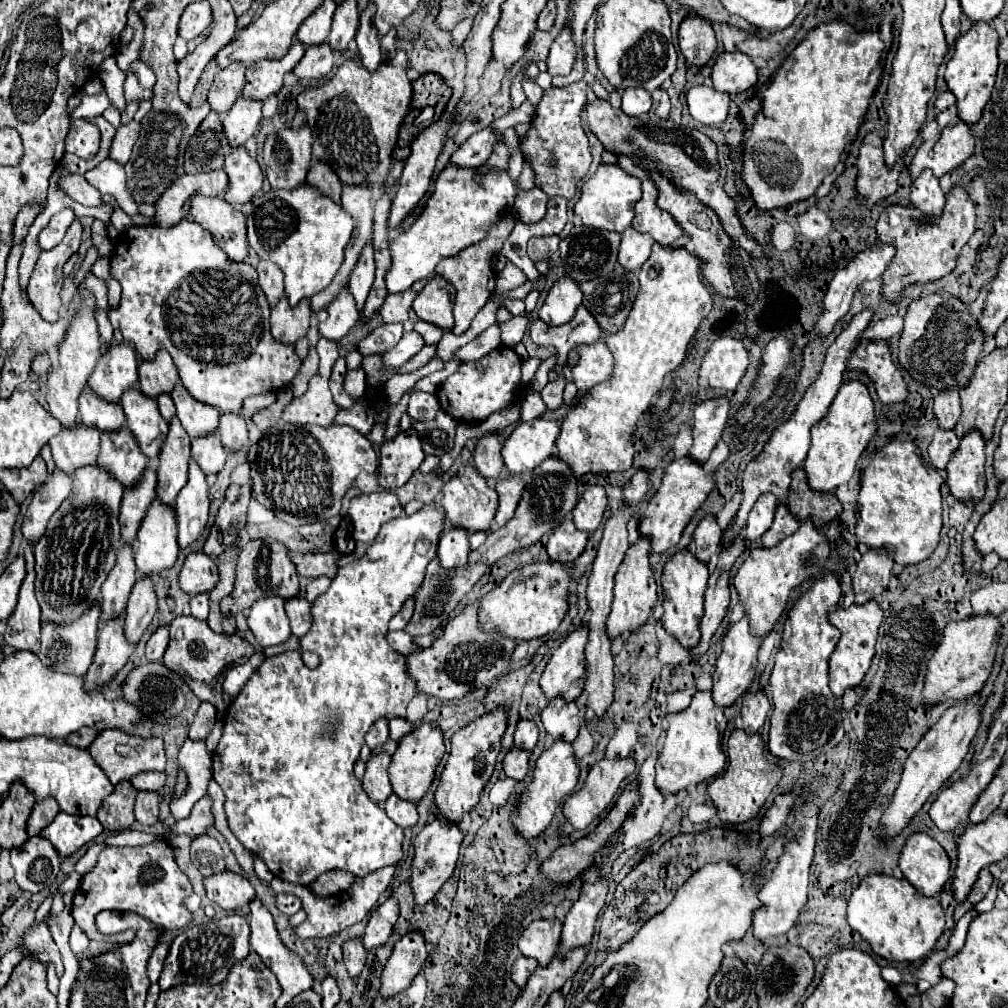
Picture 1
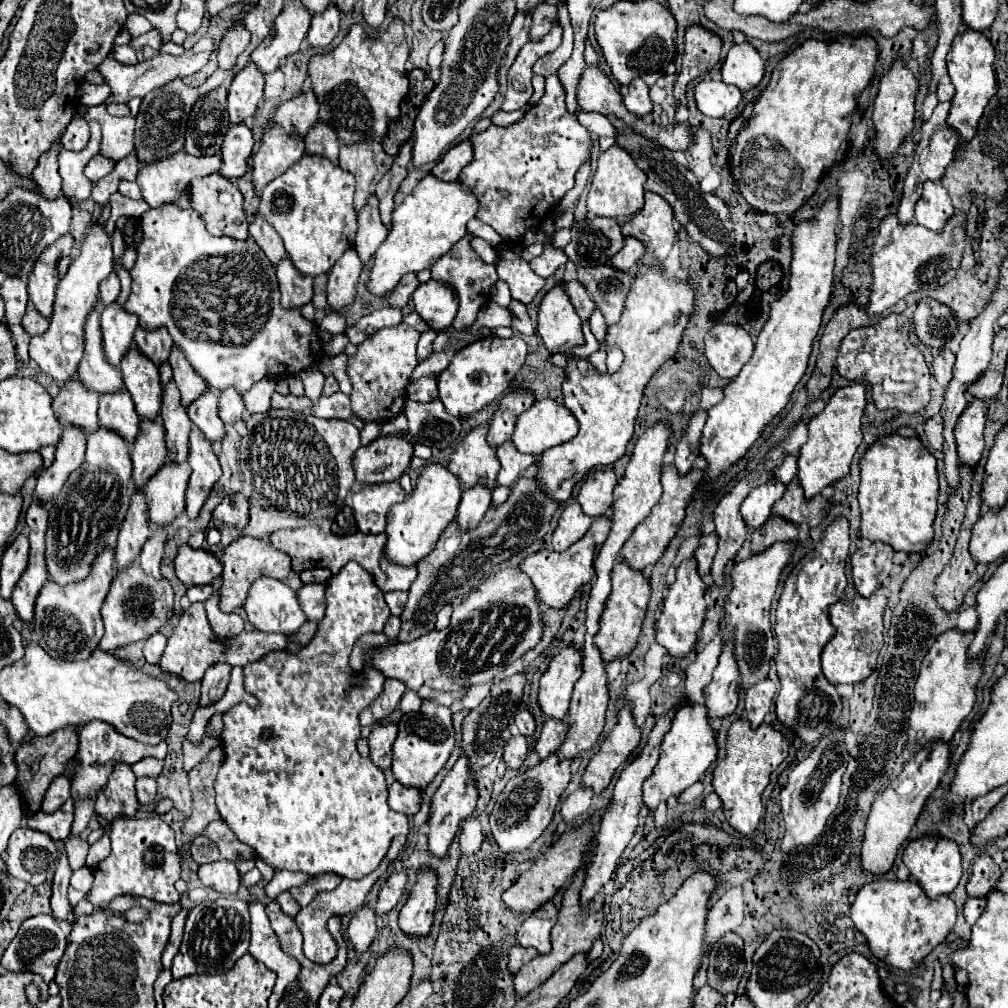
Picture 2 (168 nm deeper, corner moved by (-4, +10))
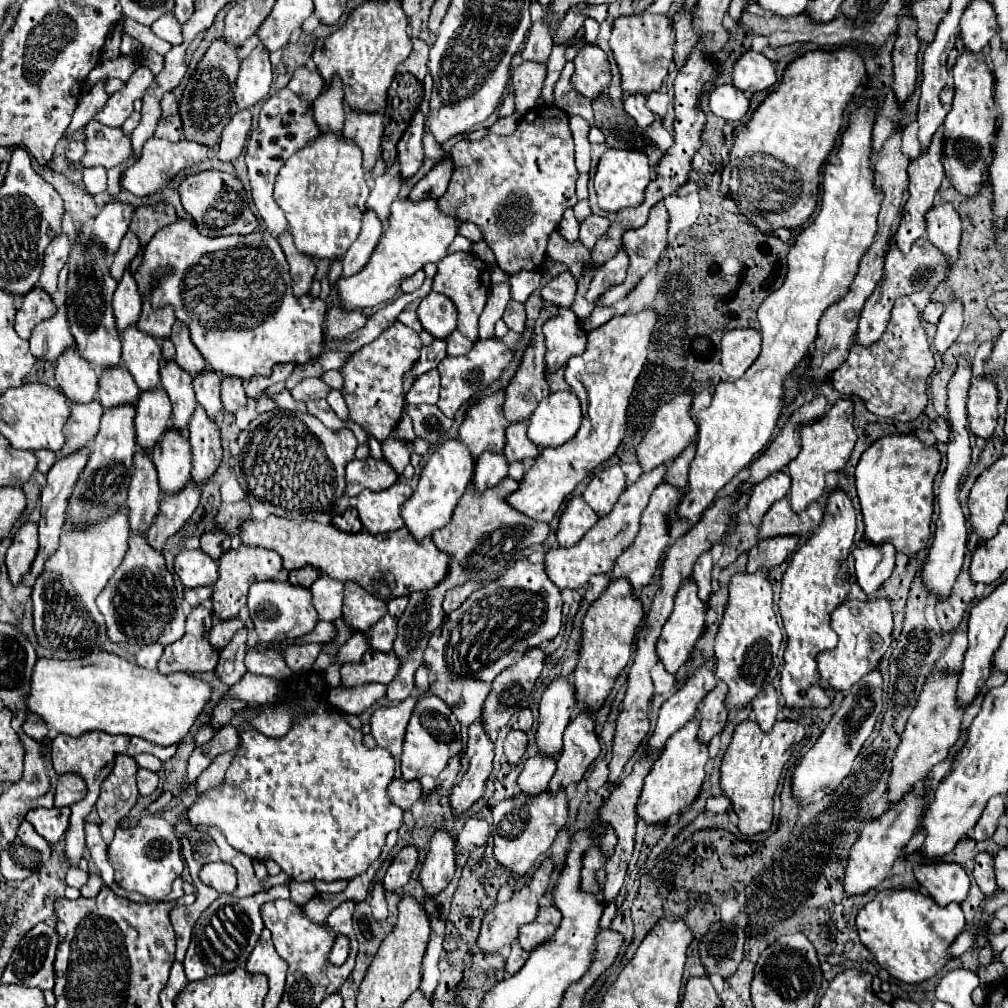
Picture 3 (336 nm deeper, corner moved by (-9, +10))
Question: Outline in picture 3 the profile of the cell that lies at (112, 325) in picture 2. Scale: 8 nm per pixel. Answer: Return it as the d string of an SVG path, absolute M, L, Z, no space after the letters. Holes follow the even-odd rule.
M125 270L123 278L113 296L113 310L117 318L117 328L123 332L131 324L137 324L141 314L141 294L137 290L137 282L129 270Z

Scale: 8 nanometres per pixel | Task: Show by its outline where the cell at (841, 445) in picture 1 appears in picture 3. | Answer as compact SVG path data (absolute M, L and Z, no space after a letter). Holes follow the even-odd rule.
M837 400L829 412L819 418L817 422L801 428L801 450L795 460L789 462L789 476L791 476L791 490L789 490L789 500L791 500L791 510L793 512L803 512L811 502L817 502L821 494L825 492L825 482L823 476L829 472L841 470L849 456L851 450L857 442L857 434L853 428L853 412L851 412L851 400Z

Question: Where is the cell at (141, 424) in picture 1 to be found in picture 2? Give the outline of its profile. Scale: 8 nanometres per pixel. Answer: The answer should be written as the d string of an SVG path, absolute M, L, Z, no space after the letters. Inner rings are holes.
M132 348L128 356L124 356L124 362L120 362L120 372L140 418L158 420L162 406L162 384L158 366L148 362L148 358Z

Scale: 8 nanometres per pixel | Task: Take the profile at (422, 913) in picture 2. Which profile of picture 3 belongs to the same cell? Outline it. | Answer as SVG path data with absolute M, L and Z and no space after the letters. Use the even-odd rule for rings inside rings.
M437 830L431 838L427 858L421 868L421 884L429 896L439 894L455 874L457 840L447 830Z

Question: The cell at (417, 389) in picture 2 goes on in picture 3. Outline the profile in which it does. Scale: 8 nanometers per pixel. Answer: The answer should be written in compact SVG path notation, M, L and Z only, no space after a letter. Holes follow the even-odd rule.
M437 368L425 372L415 380L407 394L409 404L435 404L439 400L439 372Z

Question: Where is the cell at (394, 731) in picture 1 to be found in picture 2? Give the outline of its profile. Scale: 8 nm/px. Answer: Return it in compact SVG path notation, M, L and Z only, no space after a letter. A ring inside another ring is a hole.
M406 690L404 696L402 696L402 700L400 700L400 710L402 710L402 714L418 712L420 710L420 704L422 704L420 696L416 692L412 692L412 690Z

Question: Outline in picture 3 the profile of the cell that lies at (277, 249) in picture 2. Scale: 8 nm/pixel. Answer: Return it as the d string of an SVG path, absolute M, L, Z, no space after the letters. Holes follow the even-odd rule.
M287 86L281 88L277 94L269 96L259 112L257 128L251 130L247 144L245 144L245 162L249 168L249 180L251 180L251 192L253 202L267 226L267 230L273 236L279 236L283 230L287 230L287 220L283 210L277 206L273 198L273 184L279 168L297 152L301 146L309 144L319 136L319 126L313 118L313 108L309 102L305 102L301 96L293 94Z

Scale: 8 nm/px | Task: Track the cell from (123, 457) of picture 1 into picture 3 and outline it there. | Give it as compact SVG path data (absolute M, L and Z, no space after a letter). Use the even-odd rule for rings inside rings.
M113 366L113 370L103 370L99 378L99 400L103 408L113 408L119 404L135 404L139 398L133 378L125 366Z

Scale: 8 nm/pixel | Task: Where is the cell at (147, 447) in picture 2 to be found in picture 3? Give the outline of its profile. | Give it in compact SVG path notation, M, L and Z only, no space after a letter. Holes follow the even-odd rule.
M159 386L157 390L153 390L153 394L139 394L135 416L137 444L149 452L157 444L157 440L167 432L169 424L171 406L165 390L161 390Z

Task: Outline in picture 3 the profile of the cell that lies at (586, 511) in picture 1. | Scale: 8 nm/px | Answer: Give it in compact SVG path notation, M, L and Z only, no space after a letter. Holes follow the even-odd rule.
M611 466L593 476L593 480L587 484L583 492L583 498L599 516L605 516L613 510L625 486L627 484L625 484L623 470L619 466Z

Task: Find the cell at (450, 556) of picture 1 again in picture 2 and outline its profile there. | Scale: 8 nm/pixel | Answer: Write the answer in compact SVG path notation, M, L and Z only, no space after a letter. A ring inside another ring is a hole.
M474 486L462 494L456 514L456 524L460 530L472 530L482 522L486 510L490 508L490 496L492 492L484 486Z

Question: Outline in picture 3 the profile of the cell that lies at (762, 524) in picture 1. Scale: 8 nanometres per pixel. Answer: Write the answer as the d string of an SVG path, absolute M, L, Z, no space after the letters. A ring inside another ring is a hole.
M775 472L775 474L767 476L765 480L761 480L761 484L757 484L753 488L753 494L751 494L751 500L747 506L753 526L761 524L765 512L771 508L773 502L787 496L789 486L791 486L791 478L785 472Z

